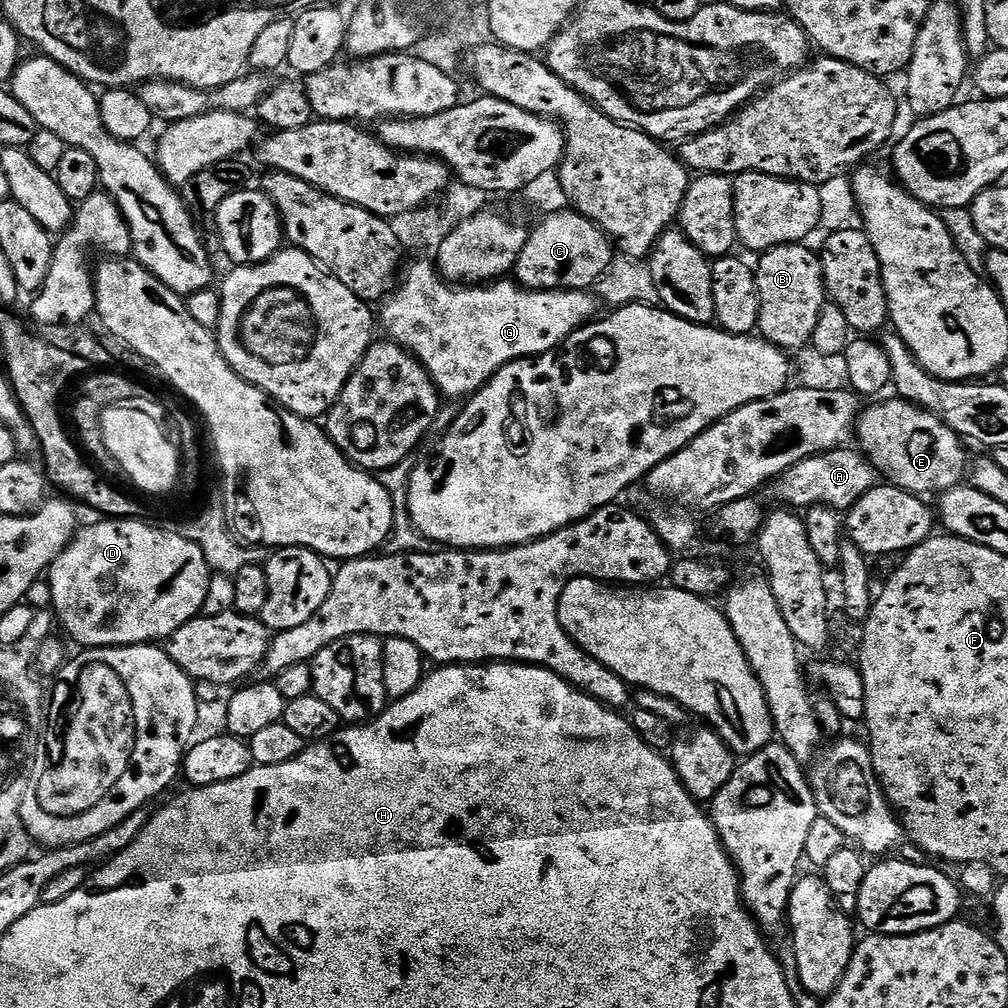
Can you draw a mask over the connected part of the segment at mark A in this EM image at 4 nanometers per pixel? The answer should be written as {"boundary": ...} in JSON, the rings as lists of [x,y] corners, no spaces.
{"boundary":[[[852,446],[831,448],[829,452],[822,452],[819,456],[811,456],[798,462],[775,481],[776,492],[785,500],[787,507],[792,510],[807,510],[818,504],[825,504],[828,508],[847,510],[856,503],[862,494],[877,487],[878,473],[867,456]]]}

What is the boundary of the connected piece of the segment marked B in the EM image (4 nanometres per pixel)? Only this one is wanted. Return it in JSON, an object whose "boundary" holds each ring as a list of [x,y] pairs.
{"boundary":[[[799,243],[783,244],[777,248],[771,248],[769,252],[765,252],[759,257],[760,265],[757,263],[754,268],[758,282],[758,294],[760,295],[759,335],[785,350],[800,348],[803,344],[804,347],[811,345],[814,326],[818,326],[818,318],[826,303],[824,271],[820,265],[819,255],[804,247],[808,246]]]}

